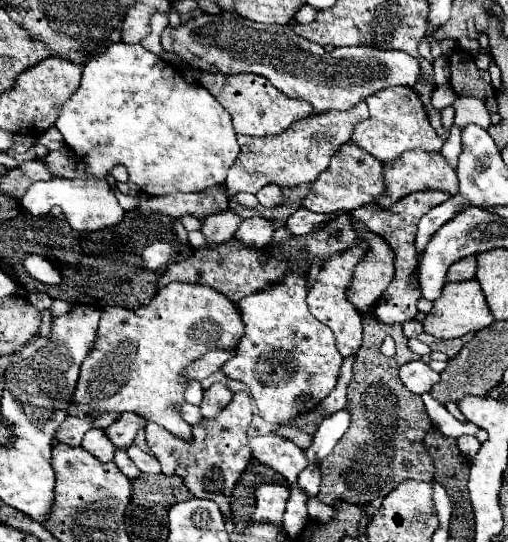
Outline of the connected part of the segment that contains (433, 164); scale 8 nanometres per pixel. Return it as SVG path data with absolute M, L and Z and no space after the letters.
M407 151L407 155L401 155L399 159L383 165L383 177L385 177L385 183L387 183L387 195L375 201L381 207L389 207L389 205L393 205L395 201L399 201L401 197L405 197L413 191L437 189L437 191L447 191L451 195L455 195L459 191L457 173L447 165L447 161L439 153L427 155L423 151Z

